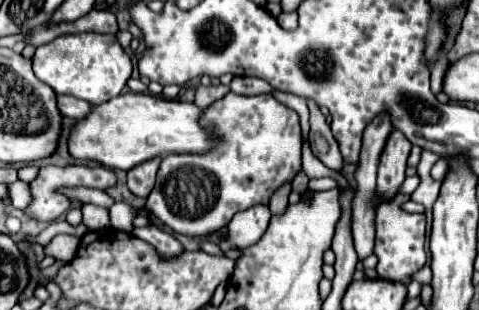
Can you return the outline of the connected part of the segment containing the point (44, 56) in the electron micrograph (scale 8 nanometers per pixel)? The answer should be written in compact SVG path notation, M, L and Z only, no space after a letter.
M100 33L62 35L54 41L36 47L32 57L34 73L40 81L50 85L58 95L72 95L92 105L102 105L118 97L132 75L132 61L114 37Z

